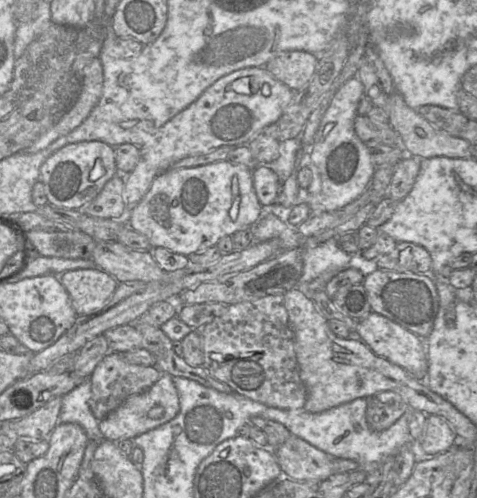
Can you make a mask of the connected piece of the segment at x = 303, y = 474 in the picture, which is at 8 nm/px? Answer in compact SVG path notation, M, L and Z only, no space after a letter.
M292 435L274 452L284 477L317 481L334 474L332 457Z

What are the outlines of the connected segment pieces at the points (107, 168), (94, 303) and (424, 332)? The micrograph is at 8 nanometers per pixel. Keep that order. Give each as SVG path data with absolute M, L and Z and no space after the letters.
M82 141L66 145L52 154L40 168L39 181L45 186L49 204L78 210L93 201L116 174L119 172L112 146L100 141Z
M99 268L69 270L59 279L78 316L102 310L118 285L114 277Z
M378 269L364 278L363 286L373 312L392 320L421 339L431 334L439 308L439 296L430 274Z

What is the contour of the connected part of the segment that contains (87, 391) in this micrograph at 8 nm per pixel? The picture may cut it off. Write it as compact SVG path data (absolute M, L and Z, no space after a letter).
M89 378L82 381L72 391L62 396L59 423L75 423L81 426L89 441L100 443L103 436L99 430L97 420L89 407L91 397L91 383Z

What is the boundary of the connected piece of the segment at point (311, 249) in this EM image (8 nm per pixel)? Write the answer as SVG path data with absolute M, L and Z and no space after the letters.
M330 238L315 246L306 246L303 250L303 270L298 285L308 284L330 269L347 269L351 255L344 252Z

